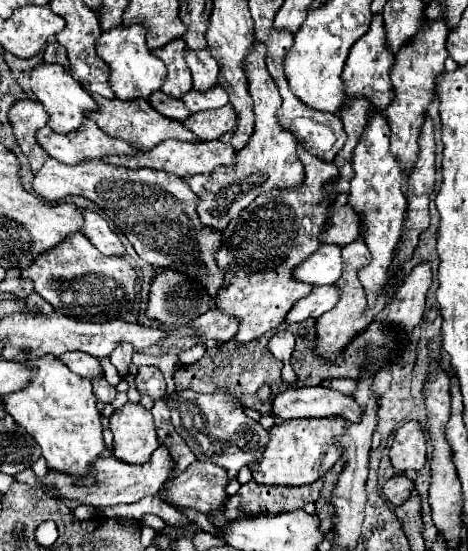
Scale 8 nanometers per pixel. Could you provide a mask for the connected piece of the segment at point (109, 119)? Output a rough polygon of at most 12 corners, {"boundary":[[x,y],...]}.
{"boundary":[[93,96],[105,134],[149,150],[169,138],[199,142],[143,98]]}

